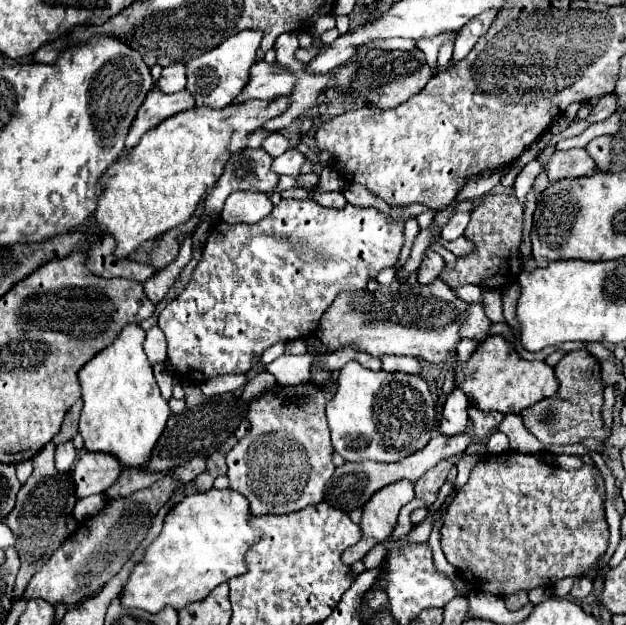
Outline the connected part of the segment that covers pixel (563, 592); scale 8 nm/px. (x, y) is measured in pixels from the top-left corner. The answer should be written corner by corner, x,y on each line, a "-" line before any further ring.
582,576
568,577
556,582
554,586
554,595
558,597
565,597
569,594
574,582
580,580

